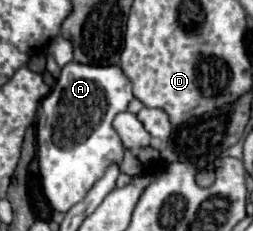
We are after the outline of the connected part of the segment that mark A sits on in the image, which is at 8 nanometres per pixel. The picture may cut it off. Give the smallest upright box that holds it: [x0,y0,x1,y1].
[36,62,132,212]

